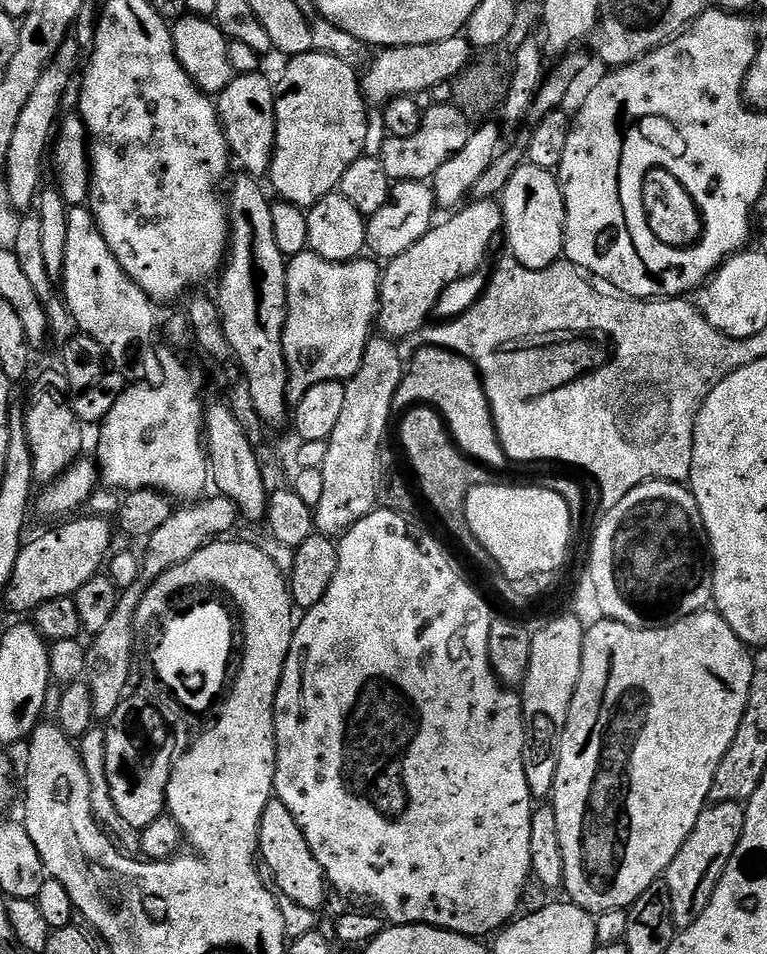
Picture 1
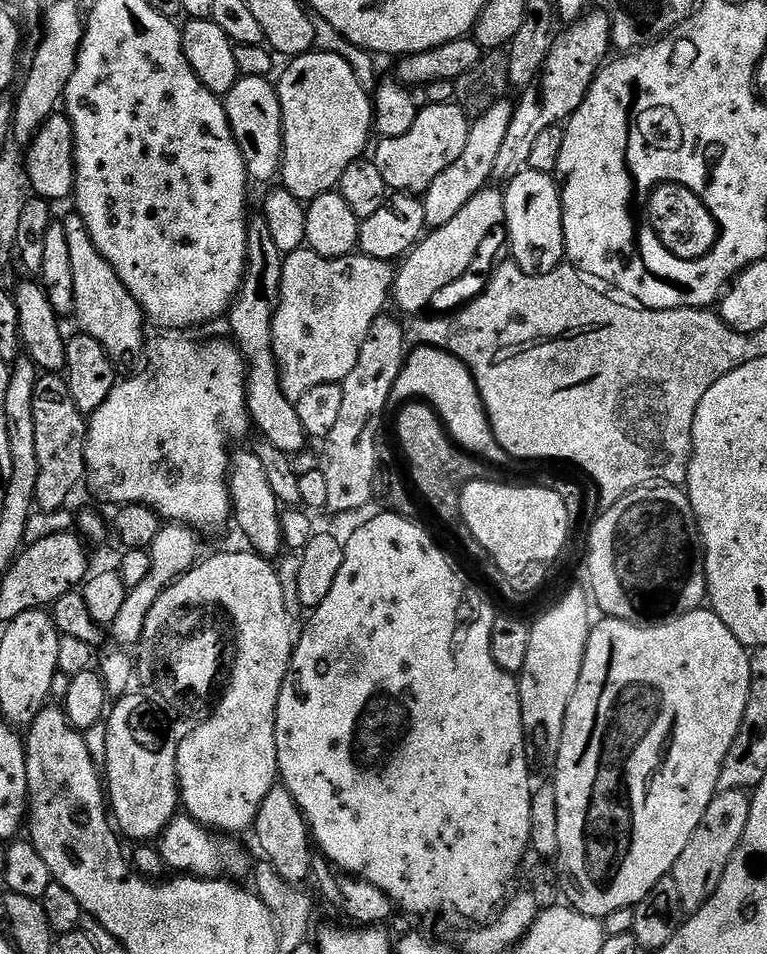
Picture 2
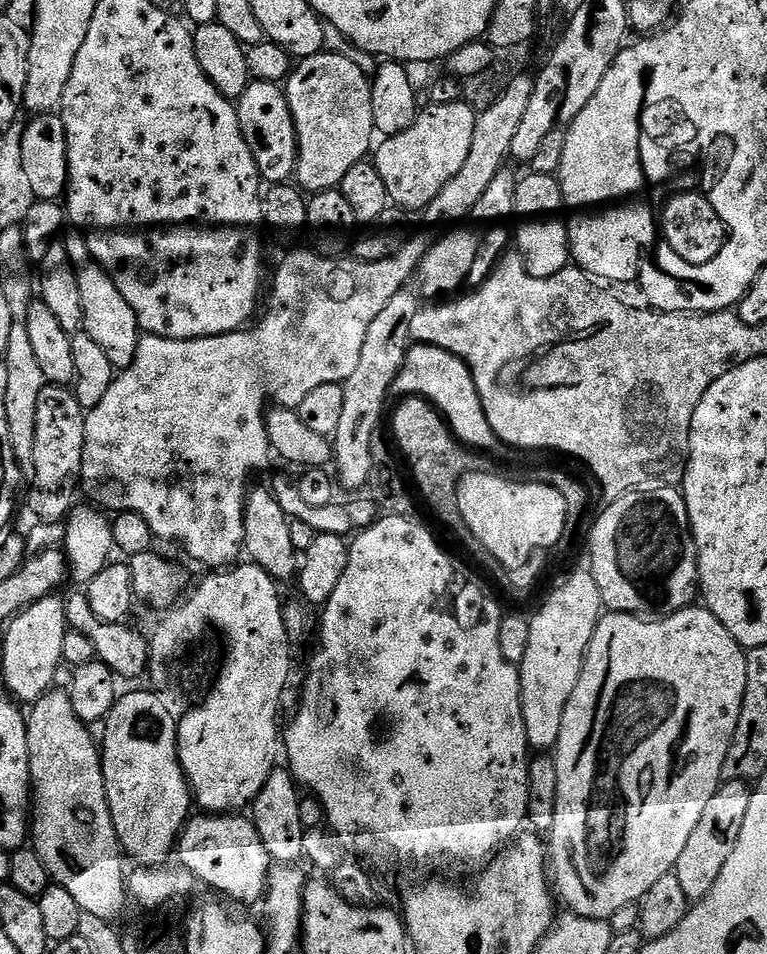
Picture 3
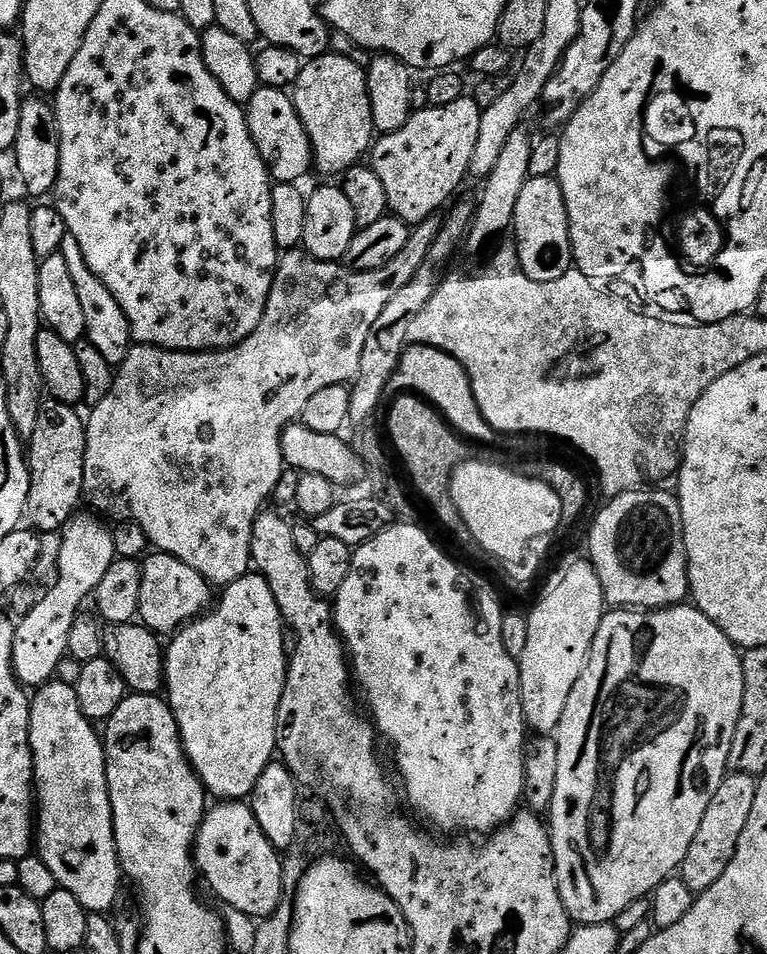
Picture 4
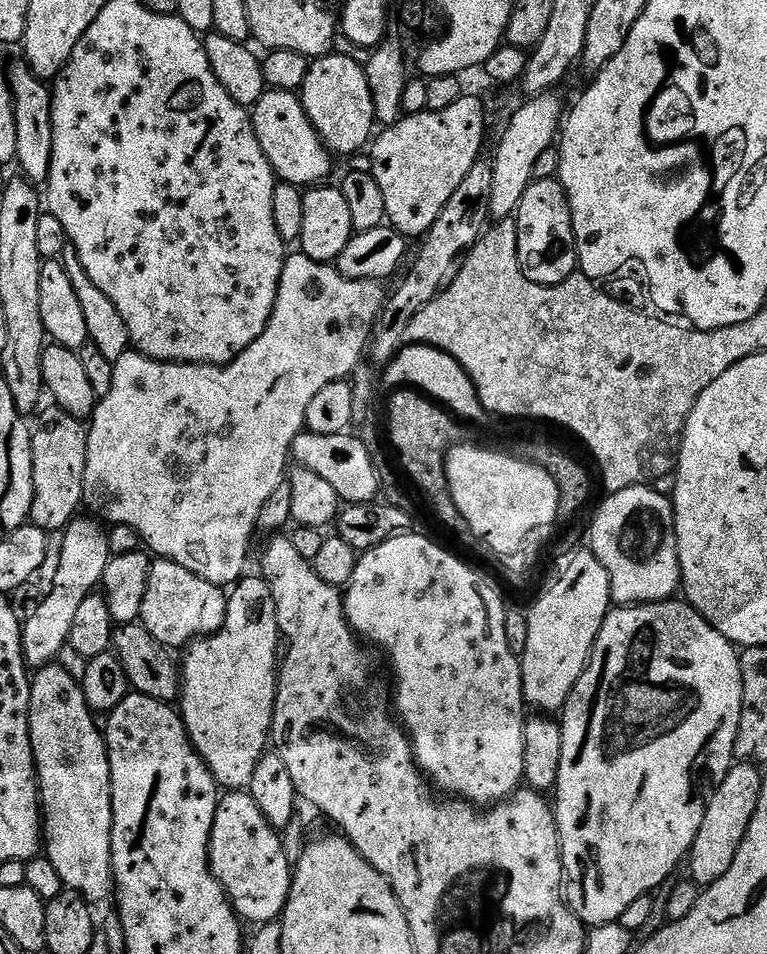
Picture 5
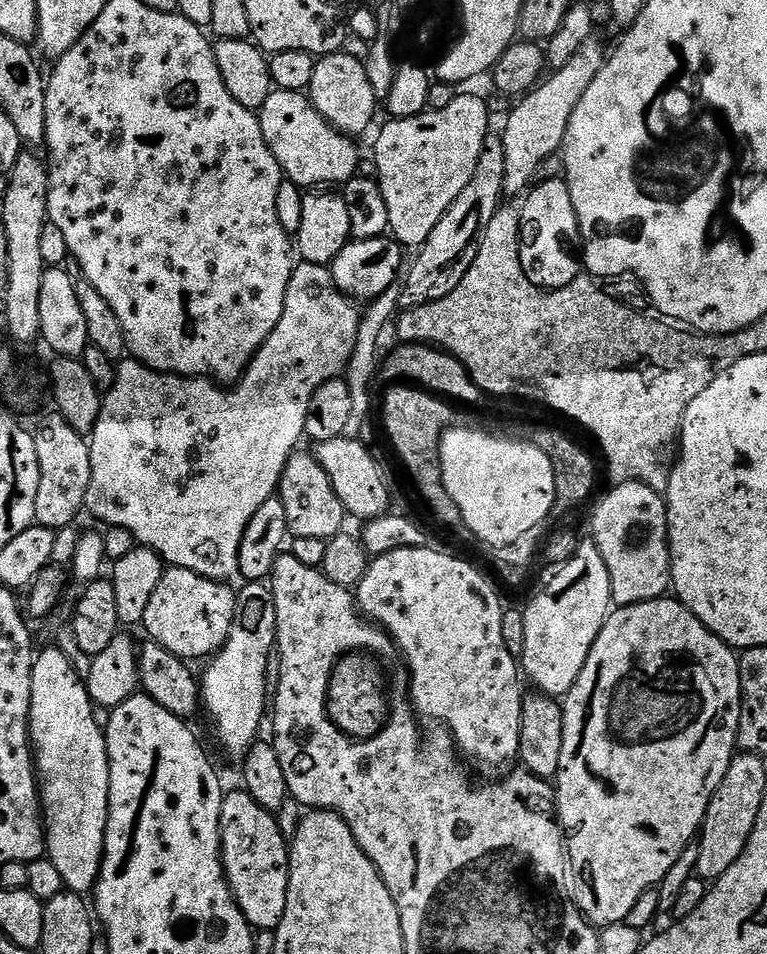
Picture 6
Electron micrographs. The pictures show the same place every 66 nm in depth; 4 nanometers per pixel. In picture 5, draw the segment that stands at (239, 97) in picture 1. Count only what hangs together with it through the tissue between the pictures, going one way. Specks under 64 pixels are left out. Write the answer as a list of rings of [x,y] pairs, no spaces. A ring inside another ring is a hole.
[[[266,90],[250,115],[258,142],[273,172],[283,183],[312,186],[327,181],[324,179],[332,172],[333,157],[310,122],[297,93]]]

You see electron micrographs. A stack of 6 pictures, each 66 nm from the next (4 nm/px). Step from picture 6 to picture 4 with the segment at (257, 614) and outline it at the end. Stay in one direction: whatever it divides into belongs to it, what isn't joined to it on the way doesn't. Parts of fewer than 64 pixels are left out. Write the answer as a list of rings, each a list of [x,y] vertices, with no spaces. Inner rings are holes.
[[[247,574],[225,587],[219,593],[218,599],[211,610],[205,611],[203,615],[193,620],[192,623],[185,624],[179,632],[169,639],[172,640],[169,644],[167,641],[164,654],[166,699],[168,705],[172,708],[172,713],[176,715],[176,721],[180,727],[180,740],[184,743],[184,752],[188,755],[190,763],[192,763],[192,769],[200,776],[200,780],[204,783],[209,797],[215,798],[217,801],[243,801],[245,798],[251,797],[262,770],[266,770],[266,766],[273,763],[274,757],[277,755],[276,723],[278,722],[278,706],[282,702],[282,694],[288,677],[288,661],[290,659],[286,648],[284,652],[284,632],[286,633],[286,625],[280,615],[278,602],[274,598],[270,586],[259,574]]]

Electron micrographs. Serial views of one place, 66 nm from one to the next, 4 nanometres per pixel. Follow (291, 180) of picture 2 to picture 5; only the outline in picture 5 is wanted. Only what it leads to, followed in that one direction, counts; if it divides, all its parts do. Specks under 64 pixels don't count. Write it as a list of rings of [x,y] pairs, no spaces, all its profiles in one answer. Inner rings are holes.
[[[339,54],[313,59],[298,95],[320,139],[333,153],[356,152],[373,139],[372,127],[377,127],[378,121],[364,65]]]

